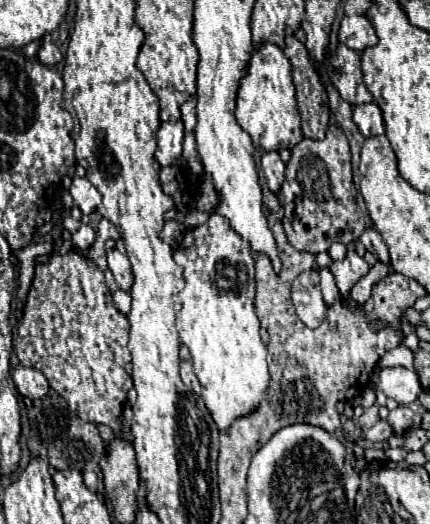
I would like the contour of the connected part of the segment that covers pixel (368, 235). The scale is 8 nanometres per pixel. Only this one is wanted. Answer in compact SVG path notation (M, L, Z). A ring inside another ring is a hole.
M366 228L364 234L360 236L360 242L366 246L368 252L372 252L374 256L378 256L380 262L390 264L390 254L388 254L388 246L384 244L384 240L380 238L380 232L376 228Z

